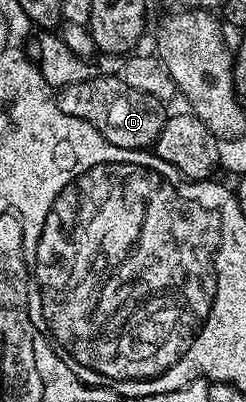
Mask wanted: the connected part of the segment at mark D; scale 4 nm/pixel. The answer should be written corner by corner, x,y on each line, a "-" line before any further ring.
97,76
79,84
67,85
58,89
55,101
65,114
81,118
81,122
89,122
89,126
113,142
113,146
122,148
150,149
169,115
168,109
163,109
166,108
164,101
141,94
141,90
133,90
119,76

